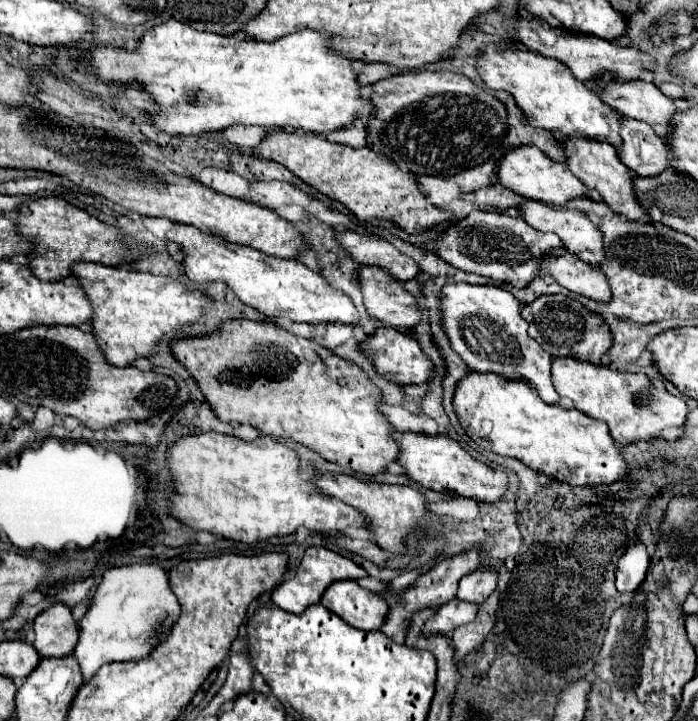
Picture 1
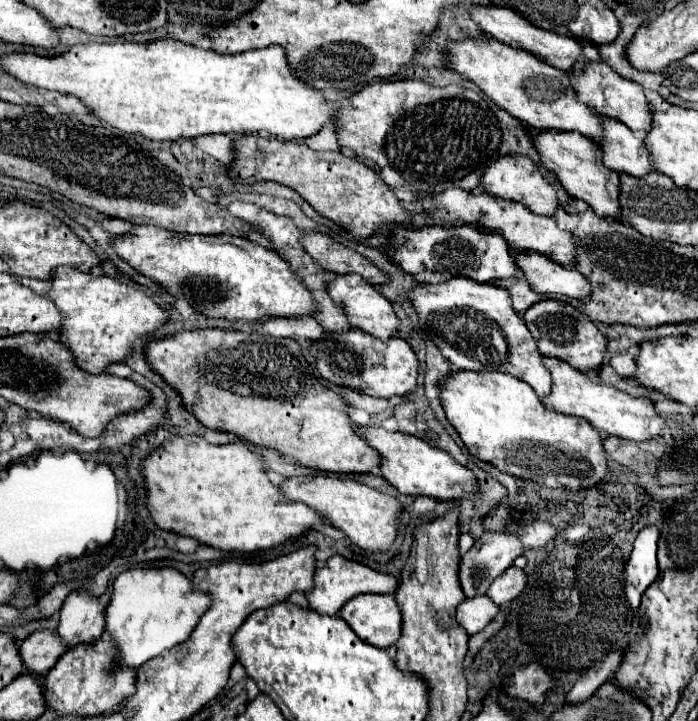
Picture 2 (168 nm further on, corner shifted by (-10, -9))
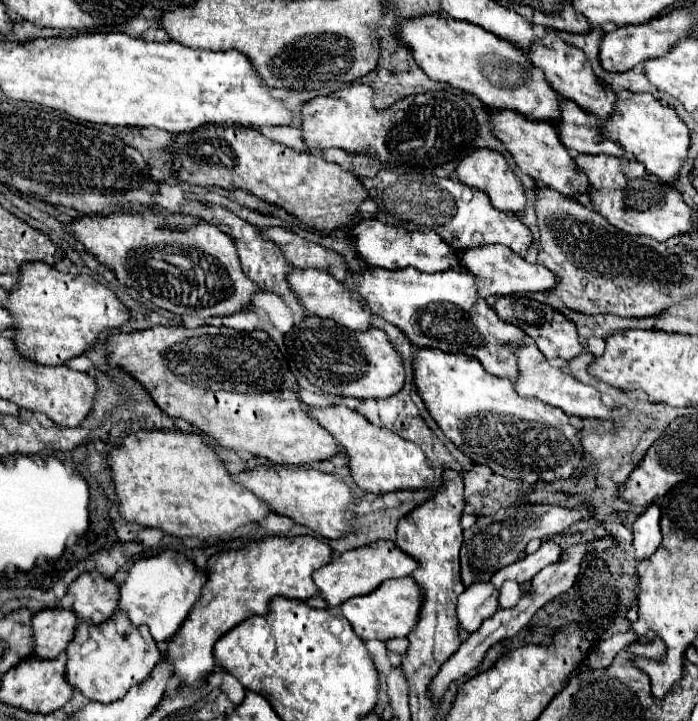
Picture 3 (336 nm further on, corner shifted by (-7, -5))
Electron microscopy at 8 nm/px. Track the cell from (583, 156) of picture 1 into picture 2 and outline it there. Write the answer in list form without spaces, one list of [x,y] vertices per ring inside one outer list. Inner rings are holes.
[[[536,132],[532,134],[532,142],[540,154],[540,160],[548,172],[556,176],[562,188],[572,196],[584,200],[598,216],[616,218],[618,220],[618,174],[614,170],[606,170],[600,160],[600,150],[594,140],[586,140],[586,136],[578,136],[578,132]]]

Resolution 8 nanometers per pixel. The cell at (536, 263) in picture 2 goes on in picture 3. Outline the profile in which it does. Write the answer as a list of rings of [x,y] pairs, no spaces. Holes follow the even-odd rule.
[[[499,244],[459,250],[459,256],[461,256],[463,268],[477,276],[477,288],[479,288],[481,298],[489,298],[493,294],[509,296],[509,294],[545,292],[545,290],[553,290],[555,284],[559,284],[559,276],[555,276],[549,268],[543,268],[541,264],[531,264],[519,254],[511,252],[511,248],[503,248]]]

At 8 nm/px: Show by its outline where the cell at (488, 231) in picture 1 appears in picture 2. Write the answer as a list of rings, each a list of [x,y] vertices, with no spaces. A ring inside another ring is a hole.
[[[398,226],[390,236],[390,246],[394,252],[388,252],[388,258],[408,274],[418,274],[422,270],[448,272],[478,282],[490,282],[492,278],[522,278],[522,272],[518,272],[516,260],[510,256],[502,236],[482,232],[474,226],[424,226],[420,230]]]

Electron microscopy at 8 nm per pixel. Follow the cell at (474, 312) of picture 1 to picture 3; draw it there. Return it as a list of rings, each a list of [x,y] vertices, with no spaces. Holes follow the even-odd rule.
[[[369,268],[365,274],[353,274],[353,284],[349,288],[357,290],[367,300],[373,314],[383,316],[387,322],[401,328],[403,334],[407,334],[415,346],[439,348],[439,350],[451,352],[451,354],[467,354],[467,356],[477,358],[489,374],[507,376],[511,380],[515,380],[515,376],[519,376],[515,352],[527,344],[527,336],[515,324],[507,324],[507,322],[499,320],[499,316],[493,312],[493,308],[487,306],[487,300],[477,296],[475,276],[471,276],[469,272],[445,270],[445,272],[427,274],[427,272],[419,272],[415,268],[403,268],[403,270]]]

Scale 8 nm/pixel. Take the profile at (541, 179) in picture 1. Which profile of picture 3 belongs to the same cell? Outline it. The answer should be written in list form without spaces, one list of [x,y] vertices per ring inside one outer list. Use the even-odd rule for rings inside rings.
[[[475,150],[475,152],[471,152],[457,166],[457,176],[459,176],[459,180],[463,184],[467,184],[471,188],[483,190],[489,196],[491,204],[495,208],[503,210],[503,212],[519,212],[527,204],[523,184],[515,176],[515,172],[511,170],[511,166],[507,164],[507,160],[505,160],[505,156],[501,152],[495,152],[495,150]]]

